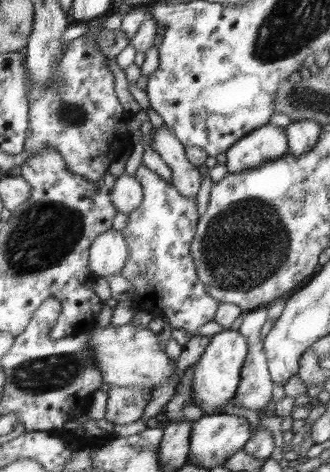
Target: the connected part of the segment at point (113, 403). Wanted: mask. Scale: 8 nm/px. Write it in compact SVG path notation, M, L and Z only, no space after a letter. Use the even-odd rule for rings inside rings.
M111 386L108 392L105 419L113 425L129 425L143 417L143 411L151 401L153 390Z

